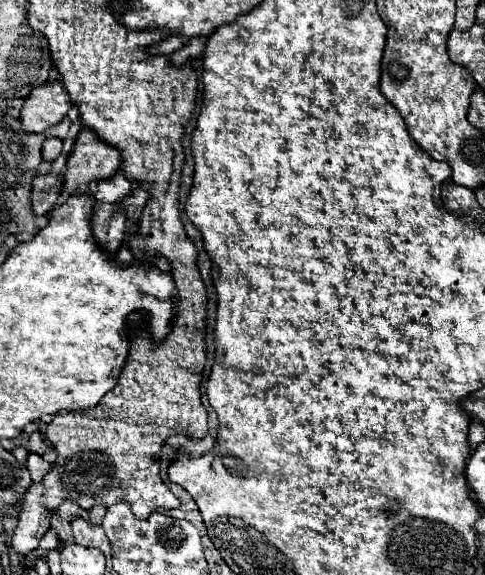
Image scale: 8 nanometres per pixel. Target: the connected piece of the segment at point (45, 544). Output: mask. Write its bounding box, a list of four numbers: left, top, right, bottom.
[39,530,61,554]

